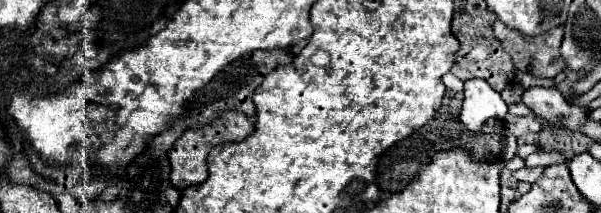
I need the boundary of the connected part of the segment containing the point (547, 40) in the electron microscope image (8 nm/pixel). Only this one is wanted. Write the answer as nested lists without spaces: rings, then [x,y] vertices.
[[[496,22],[494,34],[502,42],[504,50],[512,56],[514,66],[520,72],[540,78],[554,78],[560,68],[566,66],[560,56],[560,44],[564,38],[562,26],[556,26],[554,30],[548,30],[536,38],[526,38],[518,30],[508,28],[504,22]]]

